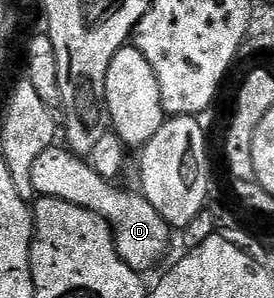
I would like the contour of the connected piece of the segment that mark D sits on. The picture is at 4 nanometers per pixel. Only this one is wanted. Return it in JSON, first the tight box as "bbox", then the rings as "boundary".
{"bbox":[32,146,172,274],"boundary":[[[54,146],[37,156],[33,164],[32,181],[36,195],[59,198],[99,213],[114,230],[115,244],[121,259],[138,274],[145,274],[145,271],[164,261],[172,227],[142,193],[115,187],[114,183],[97,173],[88,161],[72,154],[70,149]]]}

